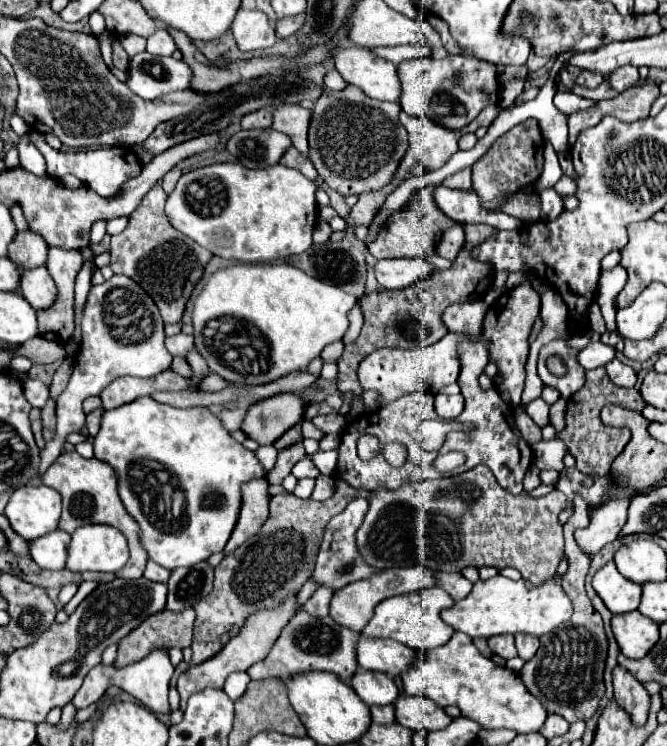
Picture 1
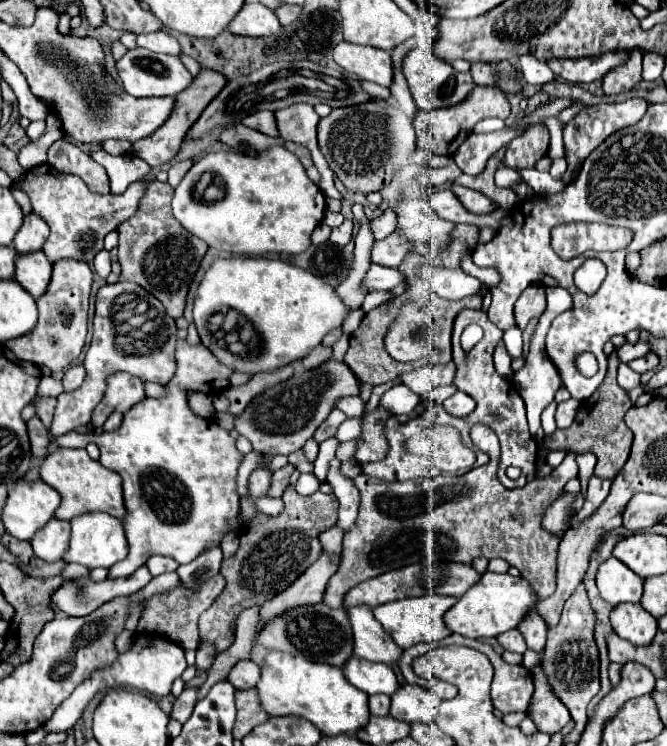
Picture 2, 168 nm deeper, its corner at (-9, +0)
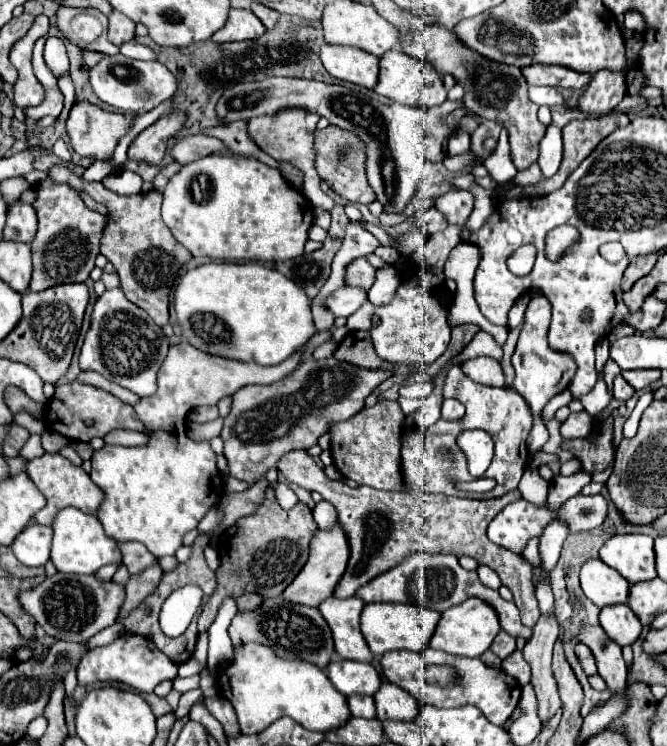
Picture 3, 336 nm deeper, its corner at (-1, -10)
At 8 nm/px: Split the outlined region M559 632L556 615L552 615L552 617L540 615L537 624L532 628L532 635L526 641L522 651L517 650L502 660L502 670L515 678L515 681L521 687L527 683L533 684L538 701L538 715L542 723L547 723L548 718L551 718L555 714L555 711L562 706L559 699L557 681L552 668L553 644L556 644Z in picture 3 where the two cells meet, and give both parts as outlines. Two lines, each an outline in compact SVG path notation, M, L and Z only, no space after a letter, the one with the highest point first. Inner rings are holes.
M540 615L537 624L532 628L532 635L522 649L523 657L532 673L530 683L534 686L538 715L542 723L547 723L548 718L562 706L552 668L553 644L556 644L559 632L556 615Z
M522 651L513 652L507 658L504 658L501 666L505 673L515 678L515 681L522 687L530 683L532 673L529 664L525 661Z

